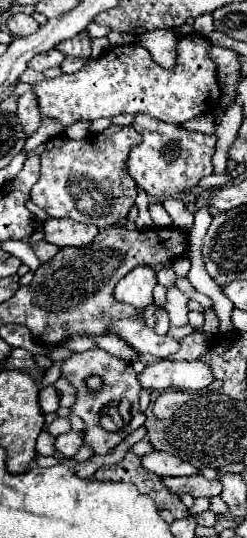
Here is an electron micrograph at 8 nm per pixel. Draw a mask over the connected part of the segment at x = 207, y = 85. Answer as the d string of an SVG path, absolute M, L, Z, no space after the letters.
M202 34L180 36L178 44L176 44L176 64L172 68L162 68L152 60L150 52L140 44L114 46L104 56L92 60L90 64L86 64L82 70L78 70L74 74L62 74L58 78L44 80L44 82L36 84L34 88L36 88L42 116L58 118L64 126L70 126L76 120L96 120L96 118L106 118L106 116L144 112L162 122L184 124L186 120L190 120L194 116L206 114L208 102L210 102L210 108L214 108L218 104L220 86L218 86L216 64L210 58L210 48L212 48L212 42L208 38L204 38Z

